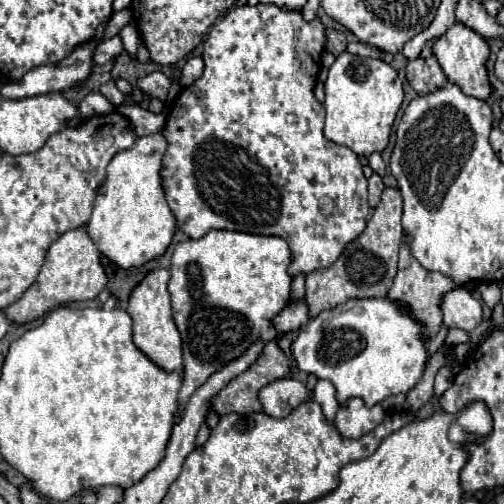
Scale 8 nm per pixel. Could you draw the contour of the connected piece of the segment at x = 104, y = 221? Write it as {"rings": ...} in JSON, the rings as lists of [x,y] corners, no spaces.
{"rings":[[[161,132],[137,138],[131,150],[113,156],[105,180],[97,190],[93,214],[87,222],[87,234],[99,252],[121,268],[143,266],[145,262],[159,258],[177,230],[175,216],[167,206],[161,184],[161,160],[165,150],[167,142]]]}

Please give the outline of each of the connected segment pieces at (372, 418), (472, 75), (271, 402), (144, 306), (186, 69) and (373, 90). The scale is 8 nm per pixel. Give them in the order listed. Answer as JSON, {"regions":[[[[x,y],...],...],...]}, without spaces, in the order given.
{"regions":[[[[353,398],[339,408],[333,420],[333,426],[343,438],[357,440],[367,432],[371,432],[375,426],[379,426],[383,418],[385,418],[385,412],[379,404],[373,408],[367,408],[359,398]]],[[[455,22],[443,36],[439,36],[433,42],[433,54],[439,60],[439,66],[445,72],[447,80],[457,84],[463,94],[479,98],[479,100],[489,98],[491,86],[489,86],[489,78],[487,78],[487,68],[485,68],[485,62],[489,56],[489,46],[487,46],[485,38],[481,38],[477,32],[473,32],[465,24]]],[[[293,378],[273,380],[259,390],[259,402],[263,412],[273,418],[285,418],[293,408],[309,398],[307,388]]],[[[155,268],[151,270],[131,292],[127,302],[127,312],[133,318],[133,342],[135,346],[147,354],[157,366],[165,370],[181,370],[183,352],[181,352],[181,336],[171,316],[171,298],[167,292],[169,270]]],[[[193,56],[193,58],[189,58],[189,60],[185,62],[179,84],[181,84],[181,86],[191,86],[201,74],[203,74],[203,58],[201,58],[201,56]]],[[[341,52],[325,80],[325,138],[363,156],[383,152],[403,99],[403,82],[389,64],[381,58],[363,58]]]]}

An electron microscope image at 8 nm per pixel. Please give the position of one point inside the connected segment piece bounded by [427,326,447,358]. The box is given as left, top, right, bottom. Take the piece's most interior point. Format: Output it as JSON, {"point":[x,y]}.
{"point":[435,343]}

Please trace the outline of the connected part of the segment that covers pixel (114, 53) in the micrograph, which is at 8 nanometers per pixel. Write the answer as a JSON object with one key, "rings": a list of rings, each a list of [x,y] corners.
{"rings":[[[119,36],[101,40],[97,44],[97,48],[93,50],[93,64],[105,64],[105,62],[117,58],[121,54],[121,50],[123,50],[123,44],[121,44]]]}

